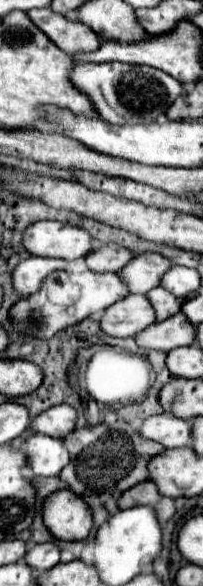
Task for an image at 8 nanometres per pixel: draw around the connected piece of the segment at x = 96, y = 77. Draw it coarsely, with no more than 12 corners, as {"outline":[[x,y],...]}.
{"outline":[[77,64],[69,78],[109,124],[163,120],[185,94],[151,66]]}

